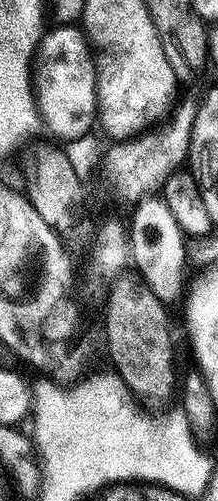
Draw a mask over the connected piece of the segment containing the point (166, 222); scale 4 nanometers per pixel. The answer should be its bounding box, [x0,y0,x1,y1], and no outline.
[127,195,185,304]

